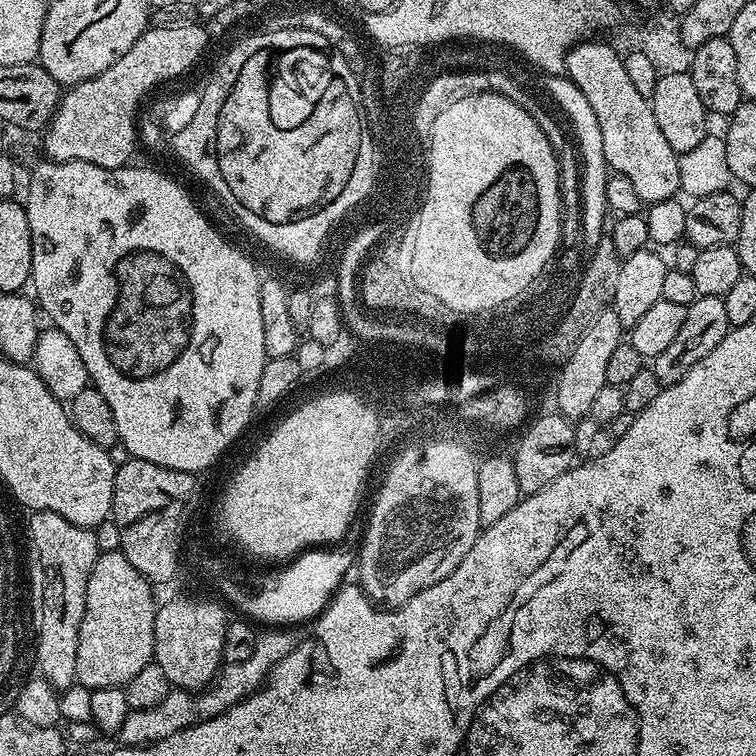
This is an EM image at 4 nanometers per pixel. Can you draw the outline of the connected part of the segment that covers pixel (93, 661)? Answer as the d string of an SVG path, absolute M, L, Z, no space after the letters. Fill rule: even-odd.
M101 552L94 562L94 570L90 574L90 582L86 582L86 610L82 614L82 626L78 638L78 654L76 655L75 683L83 688L118 688L130 682L142 666L154 660L154 618L158 607L158 599L154 586L120 552Z

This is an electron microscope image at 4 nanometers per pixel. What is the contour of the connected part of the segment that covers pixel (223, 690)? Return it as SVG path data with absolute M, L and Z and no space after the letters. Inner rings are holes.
M264 630L256 637L254 642L254 654L250 654L250 658L246 658L243 662L234 662L233 664L224 664L220 671L209 684L205 684L203 688L192 690L170 690L166 694L166 698L162 698L162 702L158 702L158 706L150 706L149 708L137 708L129 711L120 727L115 729L114 736L117 736L119 743L126 748L139 748L147 745L149 742L165 740L170 734L178 734L178 730L189 728L195 724L206 722L210 718L218 718L218 714L225 712L230 706L234 706L238 702L242 702L248 696L253 696L264 683L267 675L272 670L273 664L276 664L286 654L290 654L293 645L288 641L287 631L284 630Z

